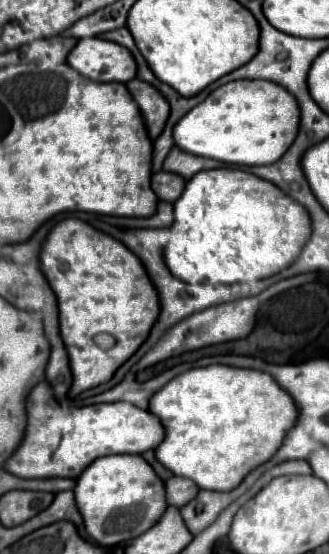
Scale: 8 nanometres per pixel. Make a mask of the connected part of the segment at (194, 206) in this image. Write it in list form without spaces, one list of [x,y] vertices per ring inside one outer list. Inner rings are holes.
[[[235,168],[197,172],[173,204],[173,216],[163,260],[169,272],[187,284],[239,284],[269,278],[299,256],[311,234],[309,214],[301,204],[275,184]]]

